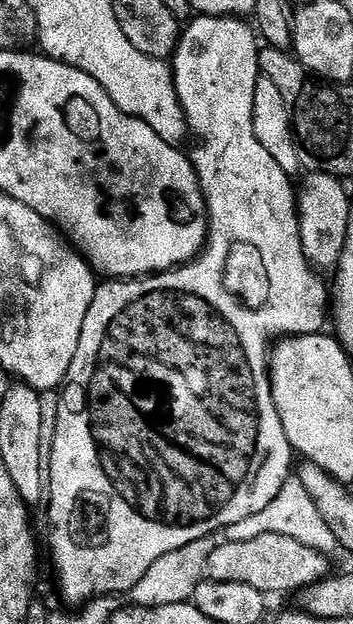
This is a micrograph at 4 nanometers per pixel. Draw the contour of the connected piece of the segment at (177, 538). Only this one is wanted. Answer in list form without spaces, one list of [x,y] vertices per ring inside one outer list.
[[[239,16],[192,17],[182,27],[179,43],[169,62],[177,100],[183,109],[193,142],[195,138],[195,147],[189,150],[189,157],[195,165],[207,201],[207,245],[195,261],[185,266],[177,266],[161,274],[148,274],[142,278],[104,281],[96,289],[93,304],[89,304],[85,324],[81,324],[77,356],[73,356],[67,381],[61,387],[56,436],[52,440],[51,507],[45,518],[46,521],[51,521],[51,558],[55,561],[59,590],[63,593],[64,600],[72,602],[70,605],[75,608],[106,599],[106,594],[126,595],[143,579],[145,572],[149,572],[149,568],[153,568],[153,564],[161,560],[161,556],[177,552],[177,548],[185,548],[185,544],[193,544],[193,540],[218,535],[229,524],[237,524],[249,516],[257,516],[261,508],[269,508],[269,504],[273,504],[273,500],[293,474],[293,451],[271,395],[269,344],[296,334],[320,333],[326,327],[323,325],[329,322],[329,286],[319,279],[322,277],[305,256],[305,248],[301,244],[296,183],[291,183],[294,182],[292,175],[281,172],[281,164],[277,164],[277,160],[273,160],[273,156],[265,152],[265,144],[257,140],[255,93],[261,77],[261,42],[256,31],[243,22],[246,21]]]

